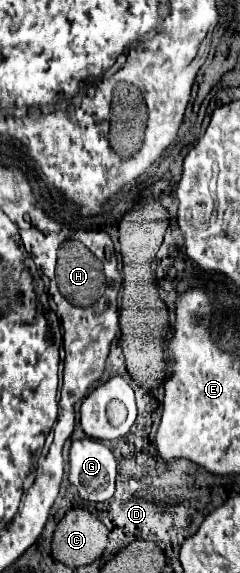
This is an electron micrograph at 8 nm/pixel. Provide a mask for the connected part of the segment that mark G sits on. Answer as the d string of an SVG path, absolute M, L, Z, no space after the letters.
M94 438L74 440L70 448L70 484L76 486L80 498L90 502L106 502L114 494L114 478L116 478L116 458L102 442Z

